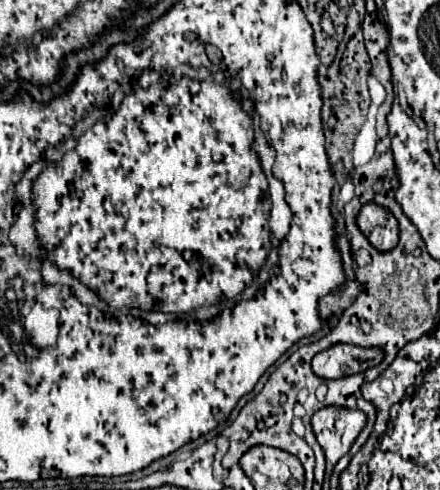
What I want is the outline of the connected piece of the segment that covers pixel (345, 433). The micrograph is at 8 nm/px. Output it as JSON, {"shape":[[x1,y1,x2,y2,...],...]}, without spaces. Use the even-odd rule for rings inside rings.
{"shape":[[335,406,321,408,313,414,313,432,323,448,327,468,333,468,337,460,349,452,357,434,363,430,365,420,365,414,359,410,345,410]]}

